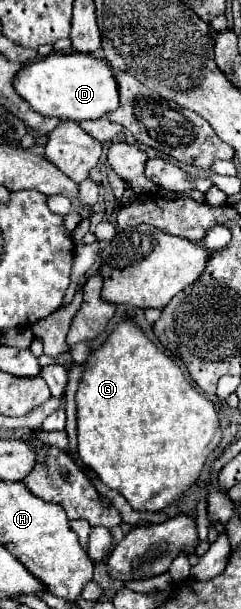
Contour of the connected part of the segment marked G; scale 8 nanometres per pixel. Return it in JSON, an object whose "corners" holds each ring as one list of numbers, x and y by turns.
{"corners":[[121,321,121,323,117,323,115,329,111,331,111,335,107,337,107,341,99,349,93,349,89,353,89,357,87,357,85,365,81,365,81,369,83,369,83,375,79,379,79,389,75,393,75,403,77,403,77,437,79,437,77,453,79,453,81,461,85,465,89,465,109,489,119,491,129,501,129,505,135,511,161,511,163,507,175,503,183,495,183,491,191,483,197,481,197,477,199,477,199,473,203,469,203,463,207,461,207,457,215,451,215,447,221,441,219,419,217,419,217,413,215,413,213,403,205,395,197,393,193,389,193,385,187,383,187,379,183,377,183,371,153,341,149,341,149,337,133,321]]}

